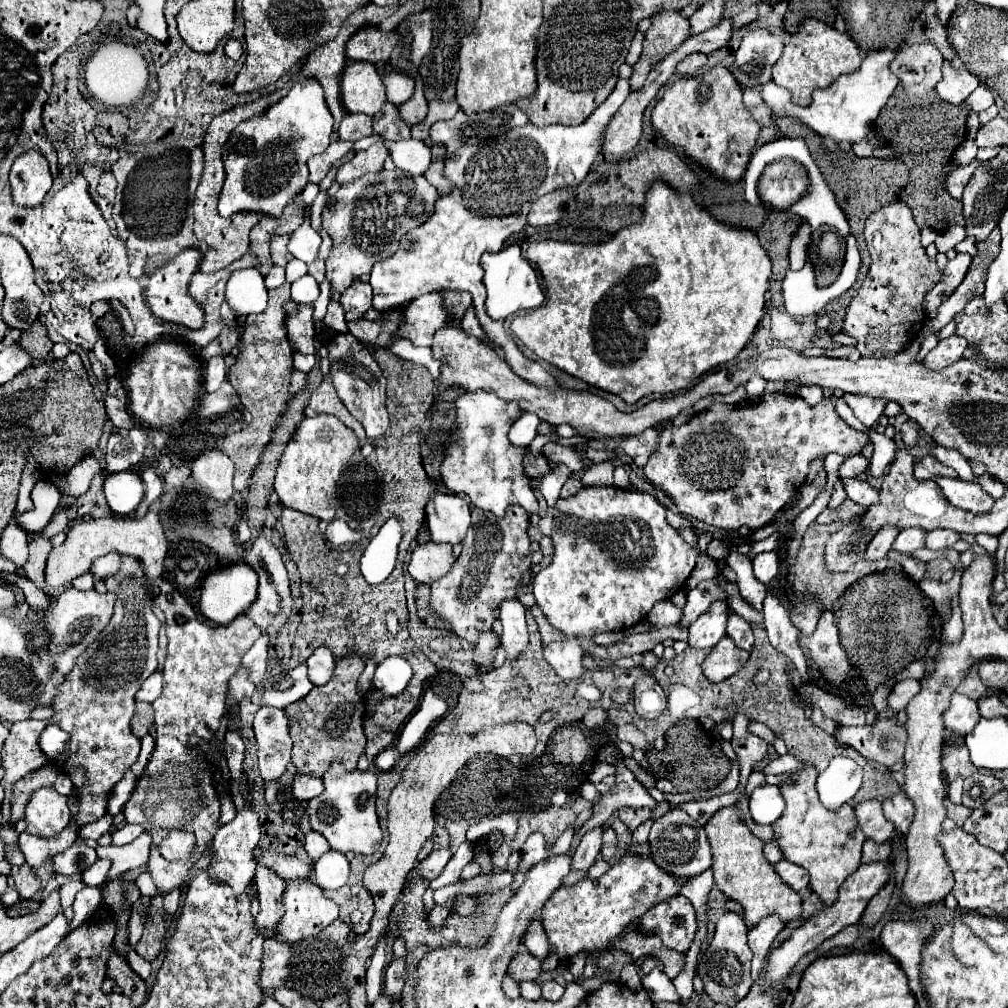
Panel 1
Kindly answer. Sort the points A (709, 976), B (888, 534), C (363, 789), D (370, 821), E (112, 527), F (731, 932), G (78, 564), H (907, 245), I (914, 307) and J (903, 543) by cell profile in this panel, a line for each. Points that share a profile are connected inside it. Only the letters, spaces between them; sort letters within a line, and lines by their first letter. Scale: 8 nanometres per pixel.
A F
B
C D
E G
H I
J

